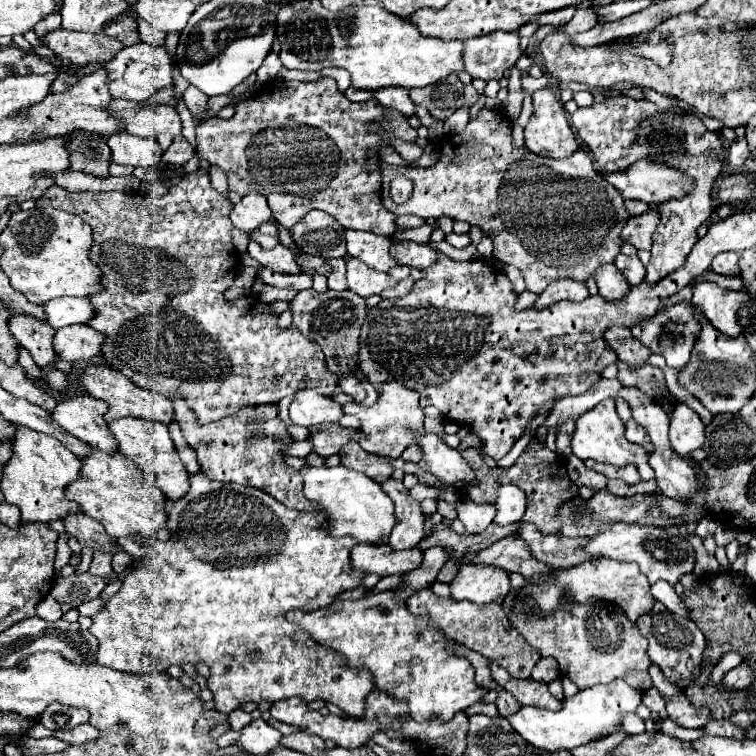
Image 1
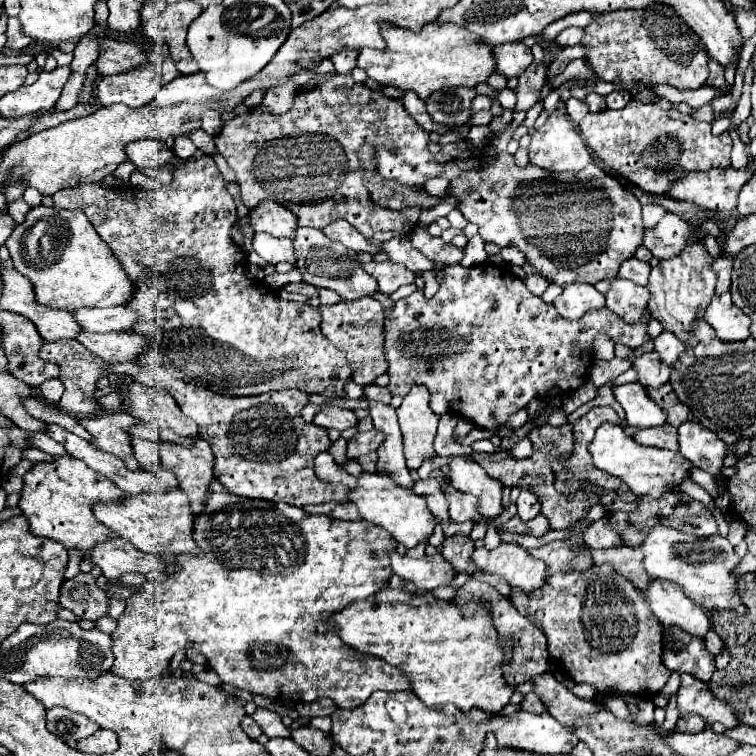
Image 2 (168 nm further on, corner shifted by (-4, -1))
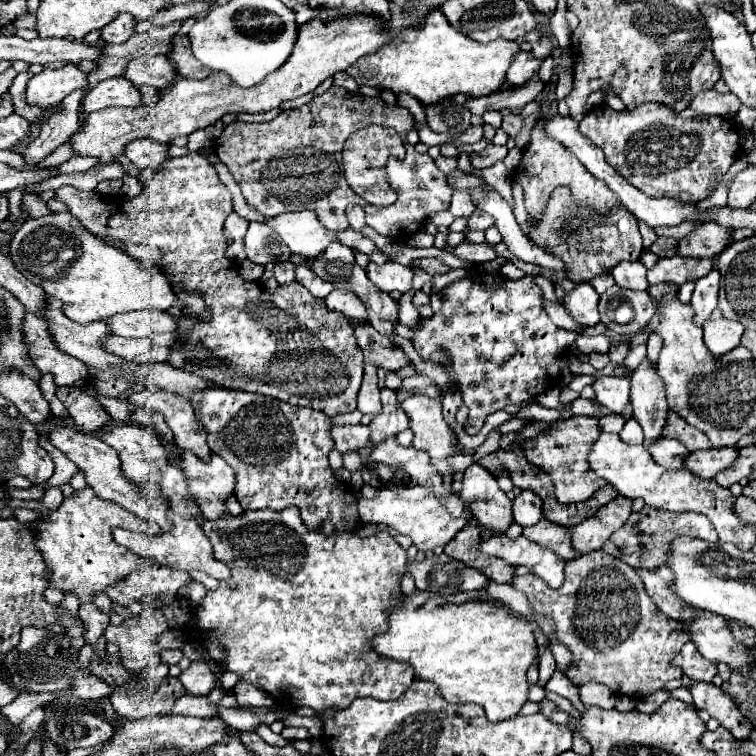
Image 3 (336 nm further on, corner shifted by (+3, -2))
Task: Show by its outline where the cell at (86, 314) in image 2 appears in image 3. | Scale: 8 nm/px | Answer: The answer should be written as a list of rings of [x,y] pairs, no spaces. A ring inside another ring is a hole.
[[[158,310],[114,314],[106,324],[112,328],[114,334],[128,338],[144,338],[160,332],[174,332],[178,328],[176,318],[172,318],[168,312]]]

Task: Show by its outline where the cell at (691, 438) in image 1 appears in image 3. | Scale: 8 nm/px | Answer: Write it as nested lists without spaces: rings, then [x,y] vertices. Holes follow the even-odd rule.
[[[712,448],[698,450],[696,454],[688,454],[684,458],[684,466],[702,480],[714,480],[714,476],[726,468],[730,468],[736,460],[736,448]]]

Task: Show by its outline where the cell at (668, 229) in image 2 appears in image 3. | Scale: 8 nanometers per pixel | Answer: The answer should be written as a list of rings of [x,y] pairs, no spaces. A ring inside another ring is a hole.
[[[716,222],[702,224],[696,232],[684,238],[678,244],[678,256],[694,256],[694,258],[716,258],[730,242],[734,228],[718,226]]]

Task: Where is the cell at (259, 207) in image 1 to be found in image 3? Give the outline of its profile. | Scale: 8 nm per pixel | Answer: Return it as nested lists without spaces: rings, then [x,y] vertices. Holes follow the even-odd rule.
[[[312,210],[280,214],[276,218],[268,218],[266,224],[282,236],[292,254],[306,258],[318,258],[328,244],[338,242],[338,234],[324,228]]]

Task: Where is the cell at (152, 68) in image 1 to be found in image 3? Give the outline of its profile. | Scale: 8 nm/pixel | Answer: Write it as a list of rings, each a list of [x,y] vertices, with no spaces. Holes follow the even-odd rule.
[[[118,76],[118,78],[102,80],[94,88],[90,88],[86,92],[86,96],[82,98],[82,106],[84,106],[86,114],[104,110],[108,106],[136,108],[136,106],[140,106],[140,98],[142,98],[140,90],[134,84],[130,84],[126,78]]]

